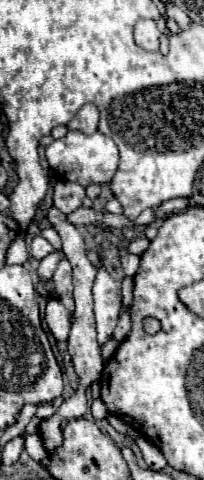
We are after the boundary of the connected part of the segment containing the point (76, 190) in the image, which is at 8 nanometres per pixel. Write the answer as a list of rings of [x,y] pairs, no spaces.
[[[60,180],[54,188],[54,206],[64,214],[72,214],[76,208],[82,206],[86,192],[84,186],[68,180]]]

